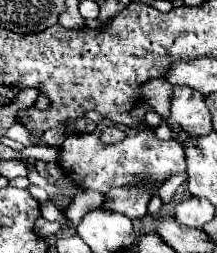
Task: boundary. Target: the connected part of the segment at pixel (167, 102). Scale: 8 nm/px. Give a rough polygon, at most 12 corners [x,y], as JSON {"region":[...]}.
{"region":[[165,78],[143,84],[143,100],[167,118],[173,86]]}

